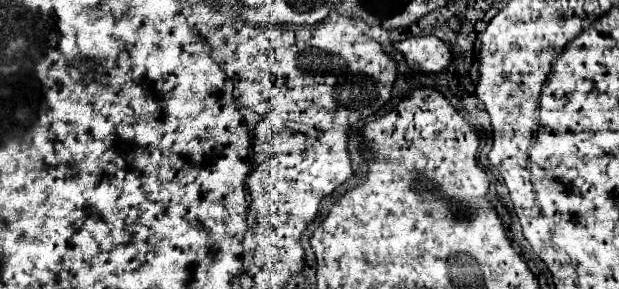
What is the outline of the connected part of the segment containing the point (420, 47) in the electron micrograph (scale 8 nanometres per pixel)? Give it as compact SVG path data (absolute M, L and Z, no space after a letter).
M410 37L394 43L394 47L404 53L408 67L418 73L440 73L454 59L452 47L438 37Z

